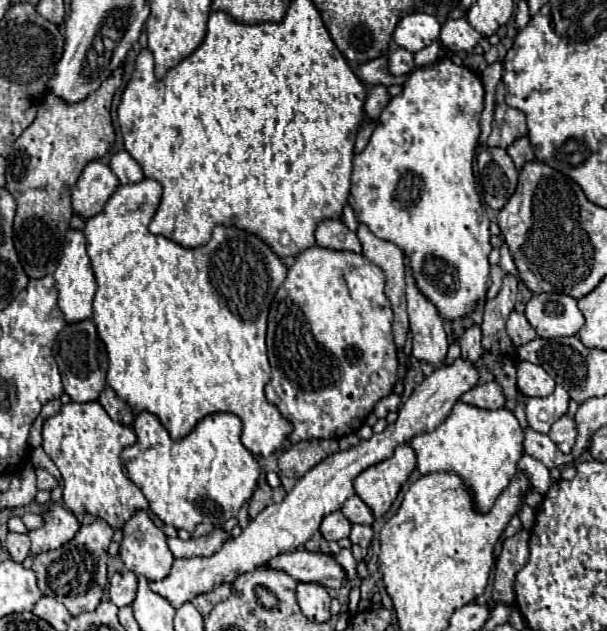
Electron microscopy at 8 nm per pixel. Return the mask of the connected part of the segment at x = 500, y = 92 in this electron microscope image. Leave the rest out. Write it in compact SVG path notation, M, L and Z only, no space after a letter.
M497 84L495 92L495 116L493 116L493 130L487 138L487 146L499 146L507 148L513 144L519 136L527 134L525 114L521 110L509 108L505 104L505 84Z

